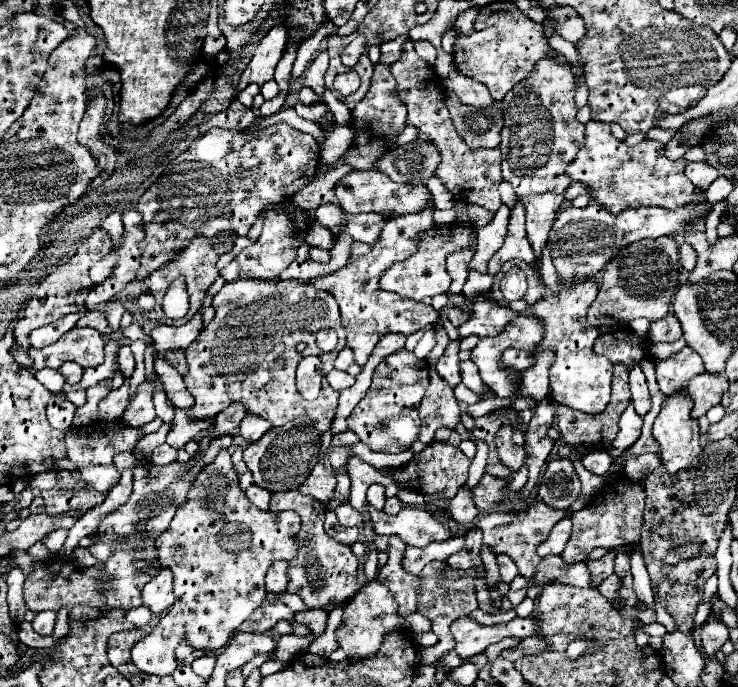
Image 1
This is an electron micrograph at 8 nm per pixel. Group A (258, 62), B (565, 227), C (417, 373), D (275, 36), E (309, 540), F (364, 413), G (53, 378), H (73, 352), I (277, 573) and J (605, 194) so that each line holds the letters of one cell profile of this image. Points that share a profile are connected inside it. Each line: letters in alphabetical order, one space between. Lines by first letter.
A D
B
C F
E
G
H
I
J

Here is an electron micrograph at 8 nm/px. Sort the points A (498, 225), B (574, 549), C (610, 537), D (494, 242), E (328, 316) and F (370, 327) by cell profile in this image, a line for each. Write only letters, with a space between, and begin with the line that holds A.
A D
B C
E
F

